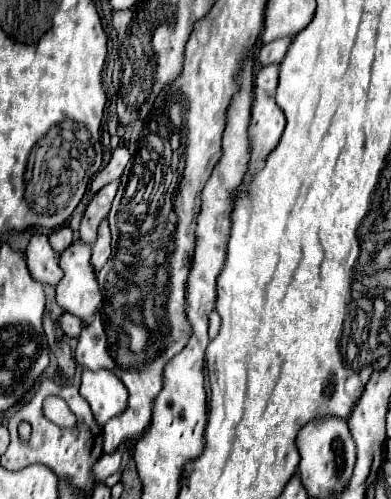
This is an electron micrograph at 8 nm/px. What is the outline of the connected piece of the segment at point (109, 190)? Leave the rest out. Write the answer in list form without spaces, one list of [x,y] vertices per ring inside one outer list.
[[[113,181],[113,183],[105,185],[101,191],[97,191],[91,197],[91,201],[89,201],[87,209],[85,209],[85,215],[81,219],[81,227],[79,227],[81,241],[93,245],[93,241],[97,239],[97,227],[109,215],[111,203],[113,203],[115,193],[117,193],[117,187],[119,187],[119,183]]]

